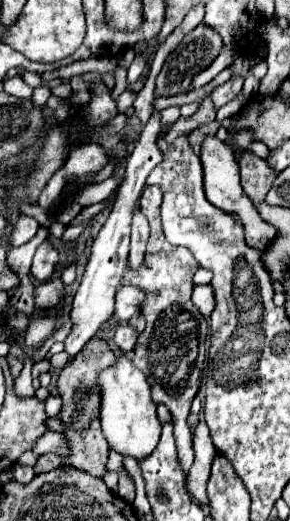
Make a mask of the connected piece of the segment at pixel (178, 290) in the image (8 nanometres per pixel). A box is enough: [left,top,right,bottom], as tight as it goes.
[124,187,208,473]

